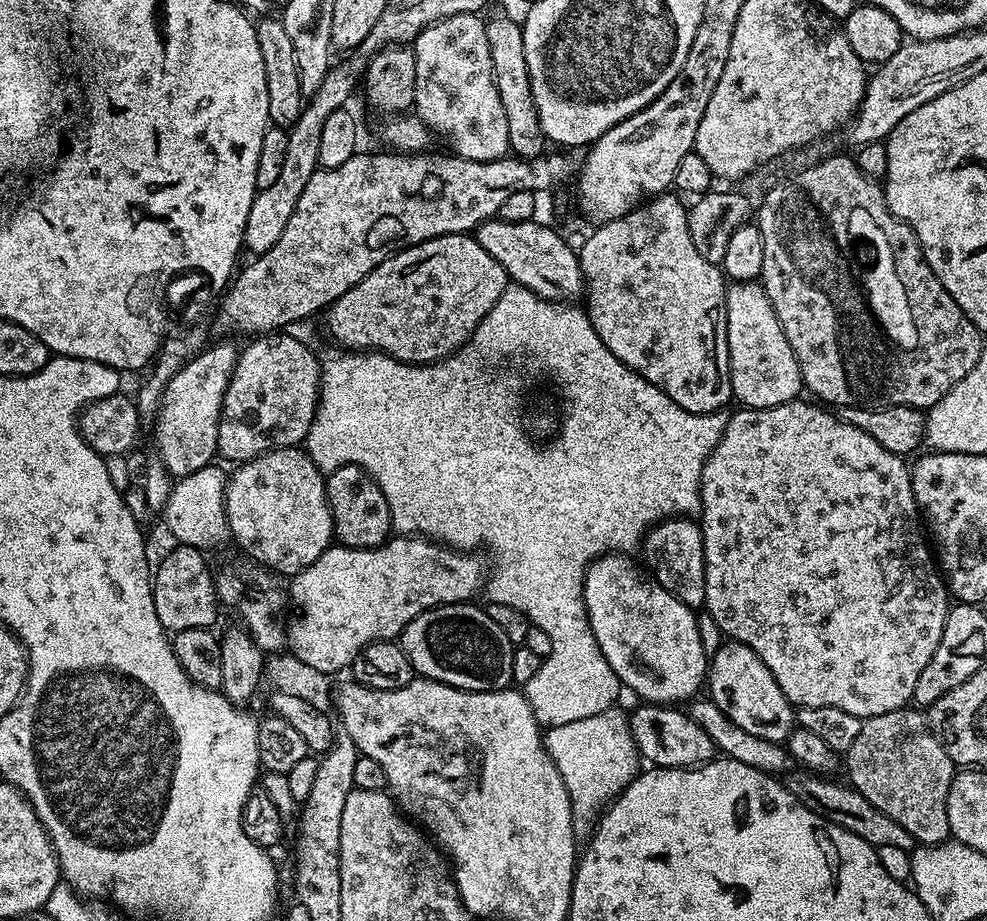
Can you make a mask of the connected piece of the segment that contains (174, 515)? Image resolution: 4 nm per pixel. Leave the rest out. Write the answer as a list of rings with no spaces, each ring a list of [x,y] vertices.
[[[211,464],[196,470],[194,474],[179,477],[162,511],[162,518],[173,541],[194,546],[204,552],[222,545],[231,539],[229,520],[225,516],[225,486],[227,471]]]

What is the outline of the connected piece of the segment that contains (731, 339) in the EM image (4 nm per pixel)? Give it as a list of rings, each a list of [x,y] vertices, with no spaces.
[[[732,282],[727,285],[726,294],[726,338],[728,339],[728,365],[730,366],[730,382],[733,397],[745,408],[773,408],[789,404],[802,392],[800,367],[798,358],[794,358],[794,350],[790,350],[790,342],[786,342],[786,334],[774,314],[774,306],[770,306],[770,298],[764,285],[759,282]]]

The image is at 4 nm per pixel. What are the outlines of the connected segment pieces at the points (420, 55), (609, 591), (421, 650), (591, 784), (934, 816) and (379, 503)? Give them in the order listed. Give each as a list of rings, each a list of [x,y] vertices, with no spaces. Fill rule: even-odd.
[[[475,12],[454,14],[422,30],[414,41],[416,54],[415,115],[428,128],[429,133],[441,136],[457,156],[474,162],[503,160],[509,155],[506,113],[502,111],[502,98],[494,86],[494,70],[490,66],[490,42],[486,42],[484,20]]]
[[[609,554],[599,556],[588,567],[584,579],[584,605],[590,630],[594,630],[594,638],[621,685],[627,691],[629,688],[637,692],[641,701],[661,706],[676,706],[681,703],[679,700],[691,701],[699,693],[696,691],[705,687],[710,659],[702,650],[702,638],[698,638],[697,613],[674,598],[674,594],[657,580],[649,578],[645,569],[632,559],[628,554]]]
[[[465,602],[463,604],[439,604],[437,608],[431,608],[425,612],[420,612],[417,614],[408,624],[404,627],[403,632],[400,633],[398,637],[398,643],[401,648],[404,649],[406,658],[410,658],[412,663],[413,673],[417,677],[426,679],[426,680],[437,680],[443,684],[449,684],[455,688],[461,688],[467,692],[493,692],[499,688],[506,688],[512,684],[512,654],[514,651],[514,643],[510,637],[504,633],[504,628],[491,616],[488,612],[483,612],[482,609],[476,605],[476,602]]]
[[[609,710],[602,714],[594,714],[594,718],[582,718],[578,722],[566,722],[566,726],[554,726],[543,733],[544,748],[550,754],[554,766],[558,766],[558,774],[562,774],[566,794],[572,803],[572,825],[577,837],[580,838],[592,835],[596,821],[642,768],[642,757],[636,751],[629,717],[625,713],[623,716],[616,711]]]
[[[909,706],[890,710],[890,714],[869,716],[861,723],[854,746],[846,753],[848,760],[847,783],[855,788],[870,806],[878,806],[883,814],[898,822],[907,834],[913,836],[917,845],[943,844],[950,836],[950,822],[946,814],[946,798],[950,794],[950,782],[956,777],[957,765],[952,763],[950,754],[942,741],[928,724],[927,715],[919,707]]]
[[[353,464],[338,466],[338,470],[327,473],[324,489],[328,499],[328,509],[332,515],[332,531],[335,539],[346,548],[377,548],[380,544],[387,544],[393,535],[392,515],[390,506],[374,478],[364,468]]]

